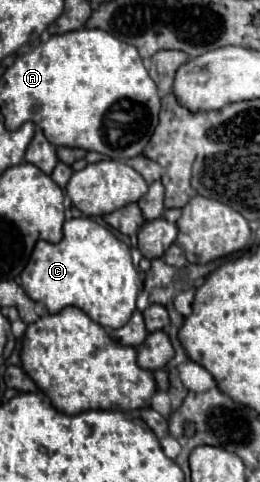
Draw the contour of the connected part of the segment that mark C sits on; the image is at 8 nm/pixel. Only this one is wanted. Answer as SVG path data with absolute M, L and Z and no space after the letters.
M75 218L65 222L61 242L37 242L21 272L21 284L25 294L35 302L45 304L51 314L65 306L77 306L97 324L105 328L121 328L129 322L135 310L139 274L131 264L129 248L119 238L91 218Z

